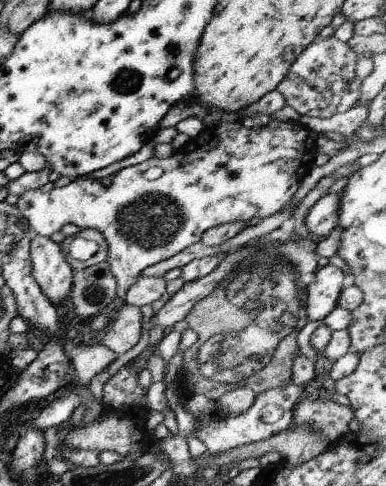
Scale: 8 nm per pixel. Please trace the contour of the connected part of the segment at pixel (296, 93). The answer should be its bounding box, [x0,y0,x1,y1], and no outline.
[276,36,361,118]

